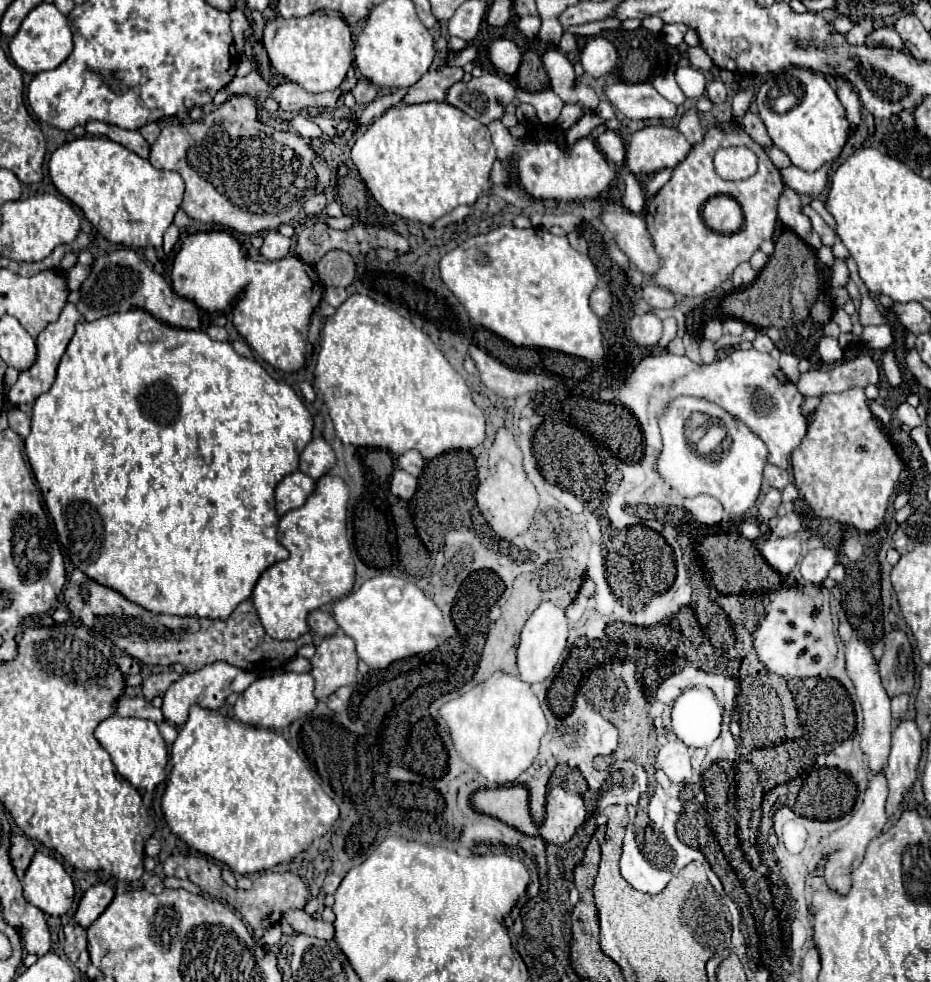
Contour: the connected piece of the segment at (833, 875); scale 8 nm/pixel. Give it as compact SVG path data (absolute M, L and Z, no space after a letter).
M872 774L868 778L868 788L866 788L866 794L864 794L864 804L860 806L860 810L854 812L852 820L846 826L842 826L840 830L832 832L830 836L826 836L822 840L824 854L828 856L828 864L824 868L826 882L834 890L838 890L840 894L846 894L850 890L850 872L856 866L860 866L868 842L872 838L876 838L884 830L884 826L888 822L888 816L886 816L886 796L888 796L888 786L886 786L884 774Z

